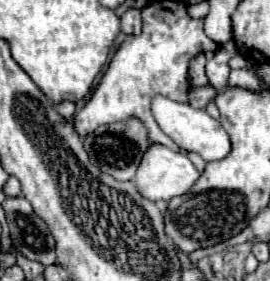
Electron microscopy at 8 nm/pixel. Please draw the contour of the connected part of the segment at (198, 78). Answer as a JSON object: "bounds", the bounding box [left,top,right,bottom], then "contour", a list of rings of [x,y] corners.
{"bounds":[189,54,207,86],"contour":[[[199,54],[191,60],[191,68],[189,68],[189,80],[191,86],[205,86],[207,84],[207,76],[205,76],[205,54]]]}

